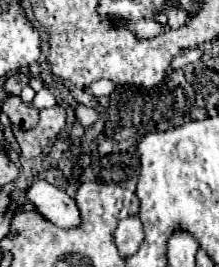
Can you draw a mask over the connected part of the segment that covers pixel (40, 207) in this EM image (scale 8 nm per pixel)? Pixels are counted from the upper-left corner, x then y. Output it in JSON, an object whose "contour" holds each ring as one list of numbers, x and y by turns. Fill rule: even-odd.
{"contour":[[35,181,25,195,27,195,27,201,35,207,35,211,43,219,55,223,57,227,69,229,79,225,81,219,79,219,79,209,75,201,55,185,47,181]]}

